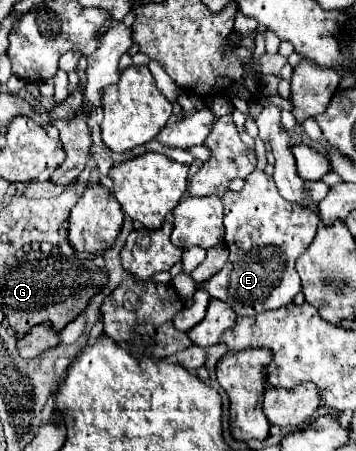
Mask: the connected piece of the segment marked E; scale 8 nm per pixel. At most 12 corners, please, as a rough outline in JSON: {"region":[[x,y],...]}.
{"region":[[258,169],[222,201],[230,257],[198,287],[238,315],[292,303],[316,211]]}

